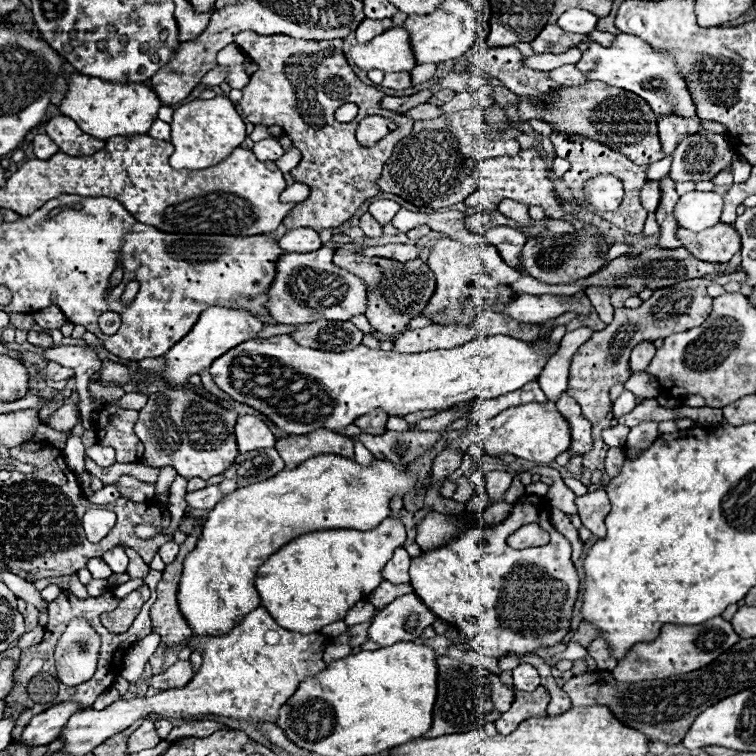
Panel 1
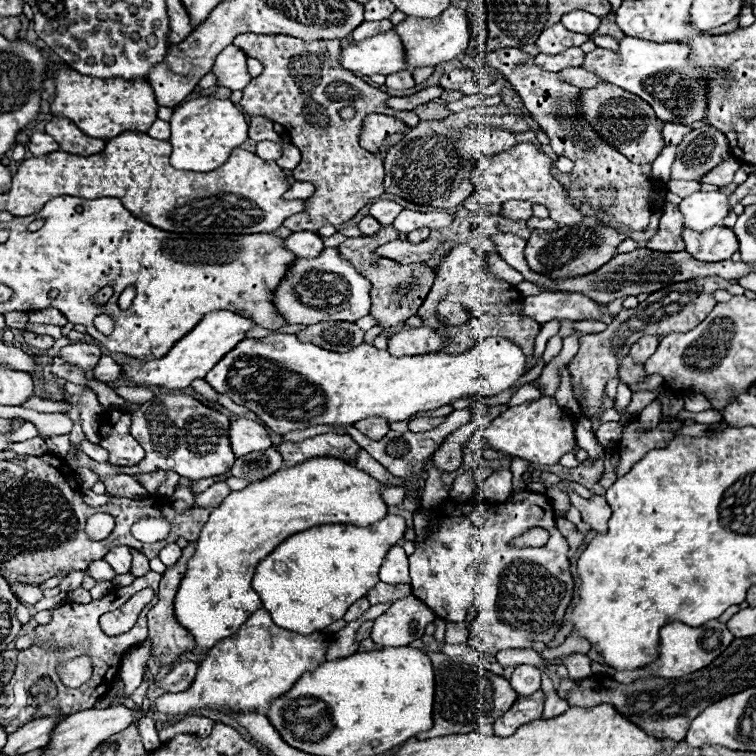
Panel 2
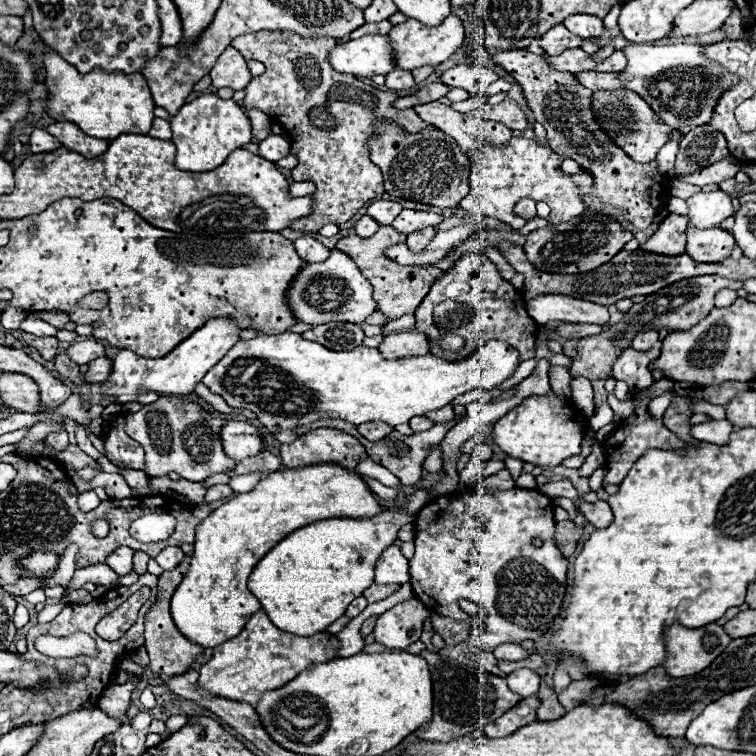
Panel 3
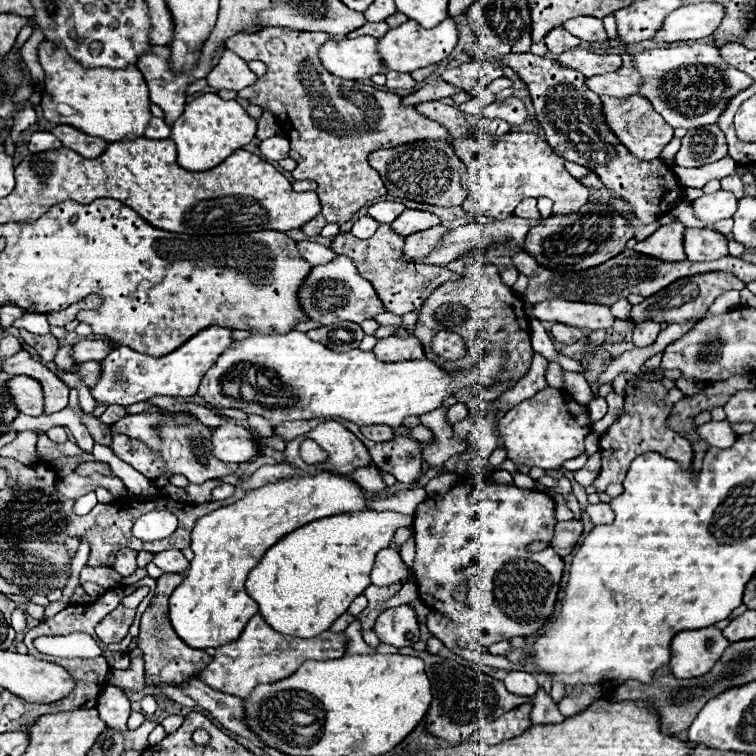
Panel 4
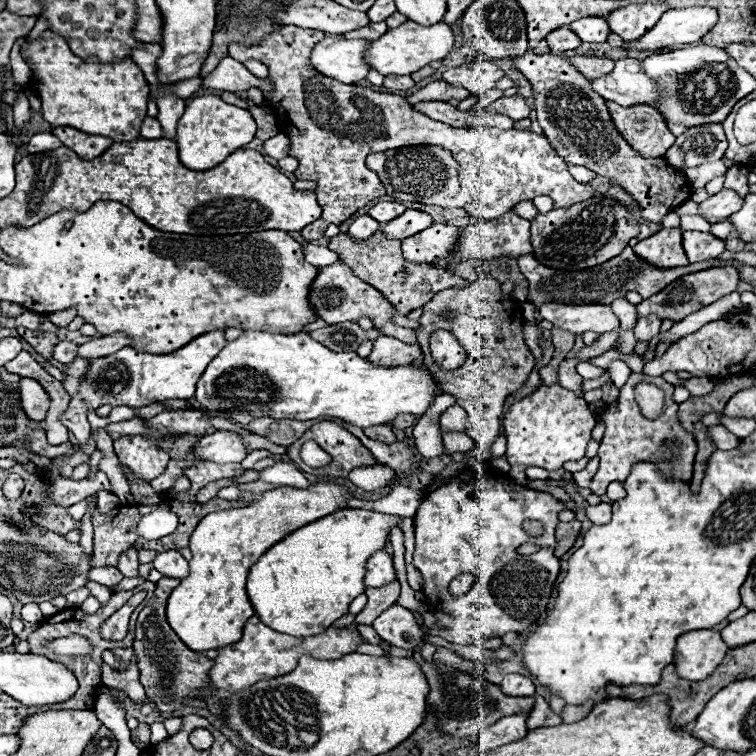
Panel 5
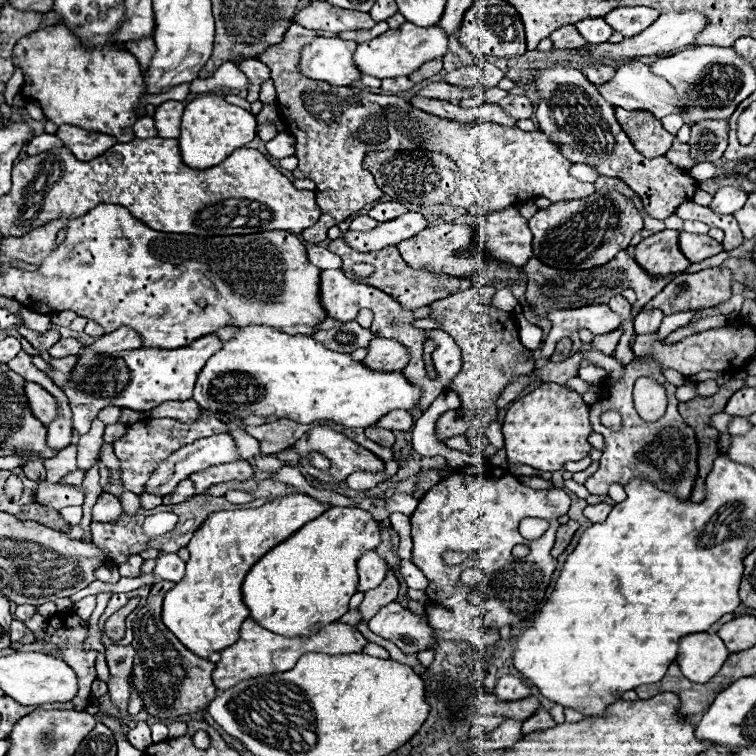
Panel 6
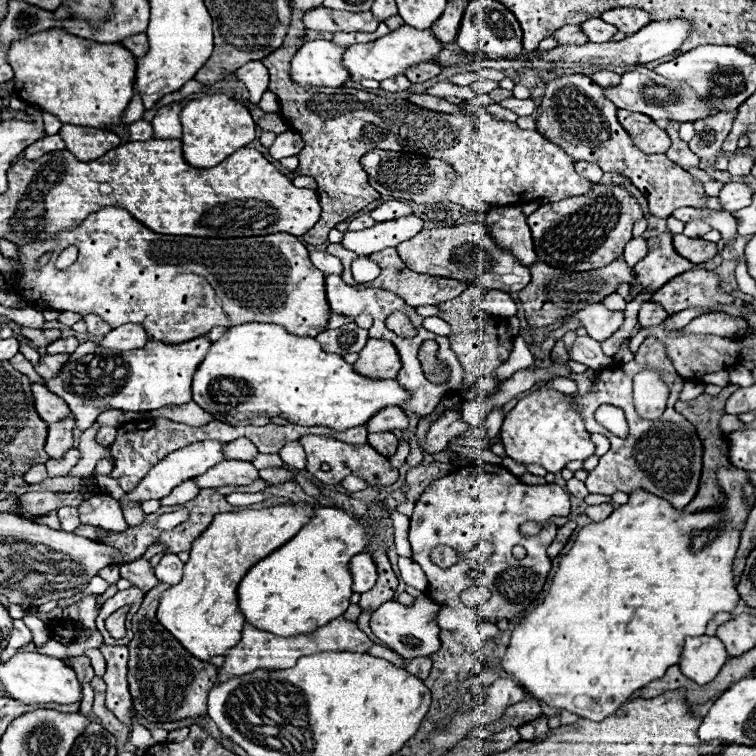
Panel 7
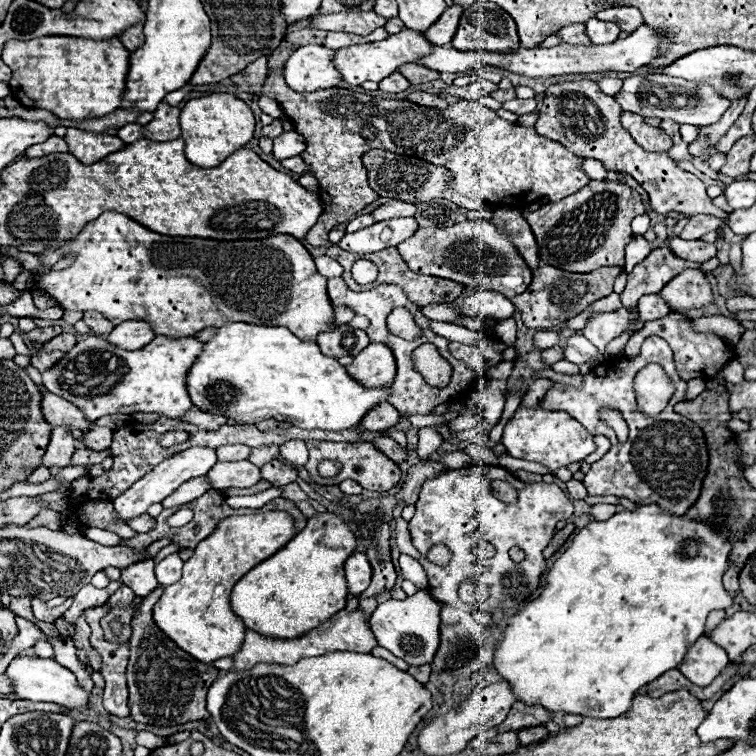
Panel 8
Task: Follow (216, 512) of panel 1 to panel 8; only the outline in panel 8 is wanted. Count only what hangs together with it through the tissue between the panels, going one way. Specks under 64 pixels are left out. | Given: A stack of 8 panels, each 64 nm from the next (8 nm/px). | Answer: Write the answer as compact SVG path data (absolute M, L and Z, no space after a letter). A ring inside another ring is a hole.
M270 510L270 512L258 512L258 514L246 514L246 516L228 516L218 522L214 532L206 536L196 548L190 560L184 562L184 574L182 580L178 580L172 586L164 588L164 594L154 606L154 622L162 632L166 632L168 638L172 638L182 650L186 650L190 656L204 664L212 664L218 658L232 658L234 652L238 652L242 640L244 640L244 622L232 612L230 594L234 584L256 564L284 548L284 544L294 538L296 524L294 518L284 510Z

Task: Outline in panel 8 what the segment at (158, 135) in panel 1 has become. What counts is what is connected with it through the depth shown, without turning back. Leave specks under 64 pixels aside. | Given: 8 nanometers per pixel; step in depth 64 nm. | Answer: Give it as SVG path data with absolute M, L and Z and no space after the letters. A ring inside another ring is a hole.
M126 124L124 128L118 130L118 138L122 138L124 144L132 144L136 140L142 140L142 138L146 138L144 126L142 124Z

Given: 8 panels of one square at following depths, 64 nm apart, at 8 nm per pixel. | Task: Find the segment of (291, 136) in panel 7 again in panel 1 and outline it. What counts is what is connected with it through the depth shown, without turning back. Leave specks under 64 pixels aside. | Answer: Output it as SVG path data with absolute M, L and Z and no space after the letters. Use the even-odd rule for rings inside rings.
M266 138L266 140L256 142L254 148L252 148L252 152L262 162L266 162L266 160L278 160L284 154L284 150L282 150L282 146L278 144L276 138Z

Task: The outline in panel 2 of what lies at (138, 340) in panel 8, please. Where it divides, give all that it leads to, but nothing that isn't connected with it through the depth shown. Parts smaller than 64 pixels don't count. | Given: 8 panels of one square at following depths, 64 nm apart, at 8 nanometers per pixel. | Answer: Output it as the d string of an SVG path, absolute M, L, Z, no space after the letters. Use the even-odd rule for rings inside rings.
M76 342L60 348L58 358L66 360L66 364L78 366L84 374L92 372L92 368L98 364L100 358L100 348L96 344L86 344L86 342Z

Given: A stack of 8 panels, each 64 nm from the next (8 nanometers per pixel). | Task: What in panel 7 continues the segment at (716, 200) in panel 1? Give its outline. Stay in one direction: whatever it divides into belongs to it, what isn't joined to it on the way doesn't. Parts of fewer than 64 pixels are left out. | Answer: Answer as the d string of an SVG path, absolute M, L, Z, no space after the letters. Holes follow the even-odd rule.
M728 182L720 190L718 200L720 200L724 212L736 212L736 210L746 208L750 204L752 194L754 192L746 184L742 184L742 182Z

